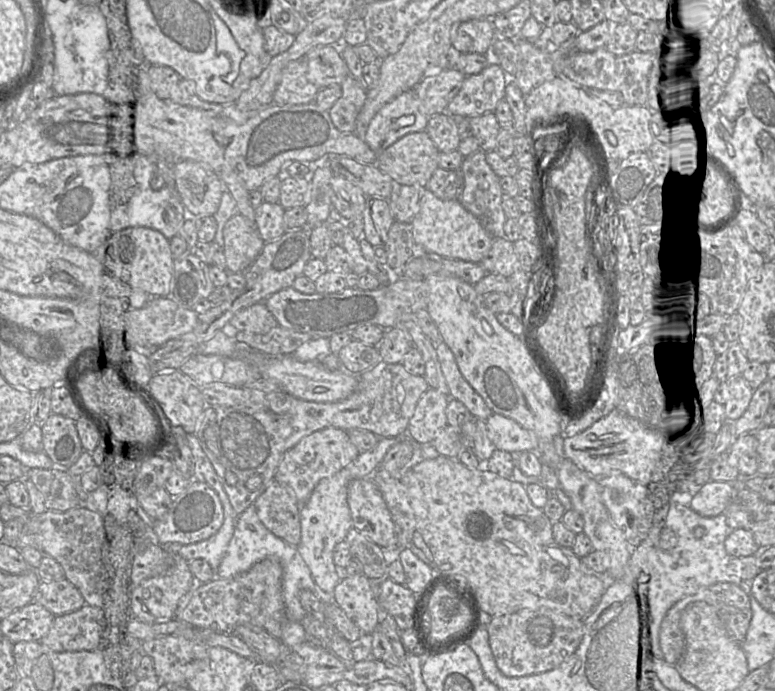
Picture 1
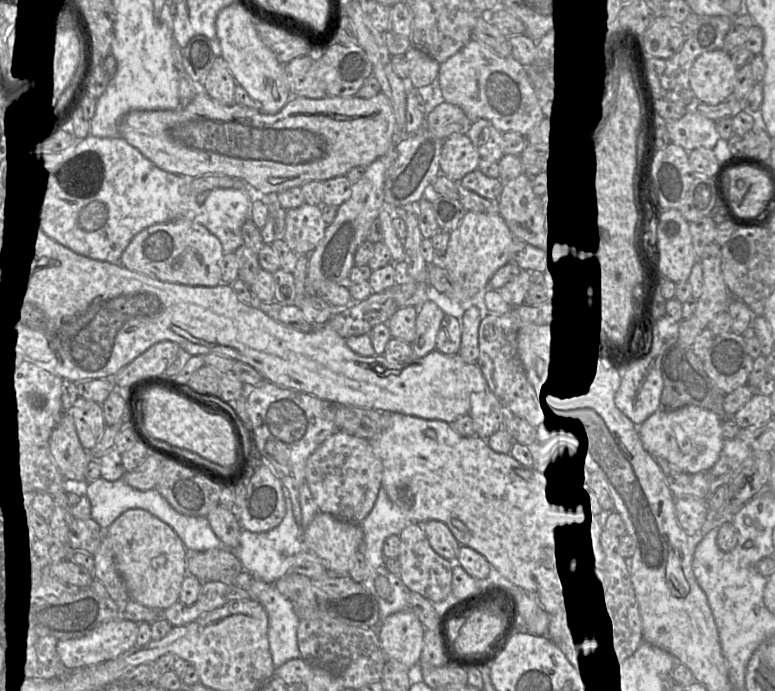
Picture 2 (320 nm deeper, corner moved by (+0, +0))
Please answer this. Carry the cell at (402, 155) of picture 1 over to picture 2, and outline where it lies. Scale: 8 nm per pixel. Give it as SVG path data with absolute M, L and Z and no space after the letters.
M455 134L443 141L440 175L460 181L466 174L477 170L481 157L466 134Z

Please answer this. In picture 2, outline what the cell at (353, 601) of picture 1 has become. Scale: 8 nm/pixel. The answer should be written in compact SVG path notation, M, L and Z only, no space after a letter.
M411 610L388 616L376 630L388 659L396 660L408 668L420 663L425 629Z

